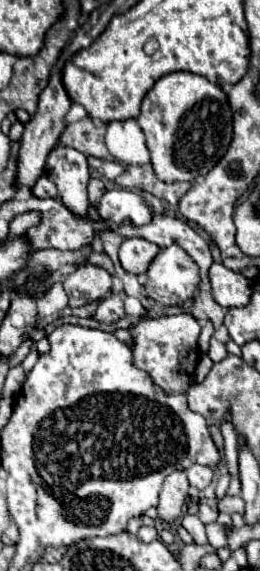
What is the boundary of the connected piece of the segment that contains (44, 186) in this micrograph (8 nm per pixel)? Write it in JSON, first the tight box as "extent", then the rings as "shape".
{"extent":[32,176,58,198],"shape":[[[40,176],[38,182],[32,186],[32,194],[38,196],[38,198],[48,198],[48,196],[56,198],[58,196],[58,190],[56,190],[54,182],[50,182],[46,176]]]}

